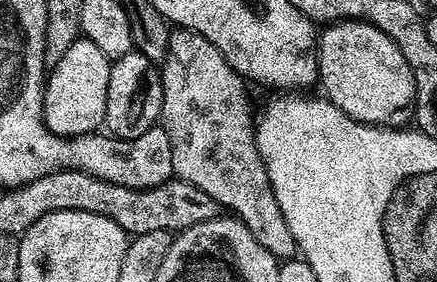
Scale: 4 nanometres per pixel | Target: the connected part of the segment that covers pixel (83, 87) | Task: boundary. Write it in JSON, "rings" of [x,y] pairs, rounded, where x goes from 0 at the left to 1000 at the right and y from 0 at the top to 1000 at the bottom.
{"rings":[[[190,128],[124,227],[101,294],[101,436],[110,461],[144,489],[176,489],[227,465],[243,411],[243,312],[252,312],[256,220],[206,142]]]}

